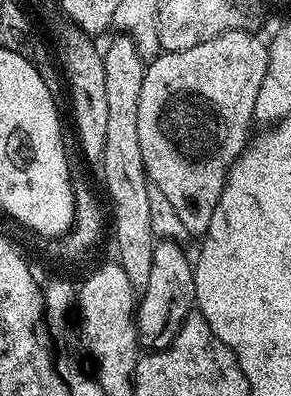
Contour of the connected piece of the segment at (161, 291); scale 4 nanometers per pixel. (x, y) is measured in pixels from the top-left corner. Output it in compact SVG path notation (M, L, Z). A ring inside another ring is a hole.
M159 239L155 242L149 283L141 286L141 296L135 311L135 328L139 331L139 343L144 350L167 349L179 334L185 319L192 316L195 305L195 271L192 258L187 258L183 248L177 241Z

